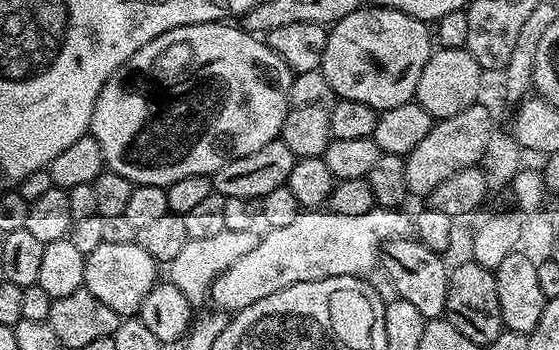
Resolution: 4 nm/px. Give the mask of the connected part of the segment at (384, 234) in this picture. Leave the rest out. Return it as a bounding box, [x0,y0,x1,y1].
[209,208,413,312]

